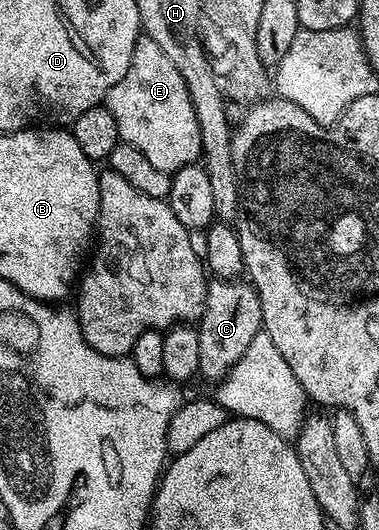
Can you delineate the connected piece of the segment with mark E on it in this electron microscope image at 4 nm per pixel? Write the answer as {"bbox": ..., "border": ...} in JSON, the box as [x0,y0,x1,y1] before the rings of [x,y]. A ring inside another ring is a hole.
{"bbox":[104,35,202,174],"border":[[[139,35],[128,71],[112,90],[108,90],[104,107],[116,118],[119,141],[136,146],[152,166],[173,174],[184,166],[199,163],[202,155],[200,122],[196,122],[192,98],[188,98],[188,88],[184,78],[180,78],[180,70],[168,62],[164,50],[160,50],[150,36]]]}

